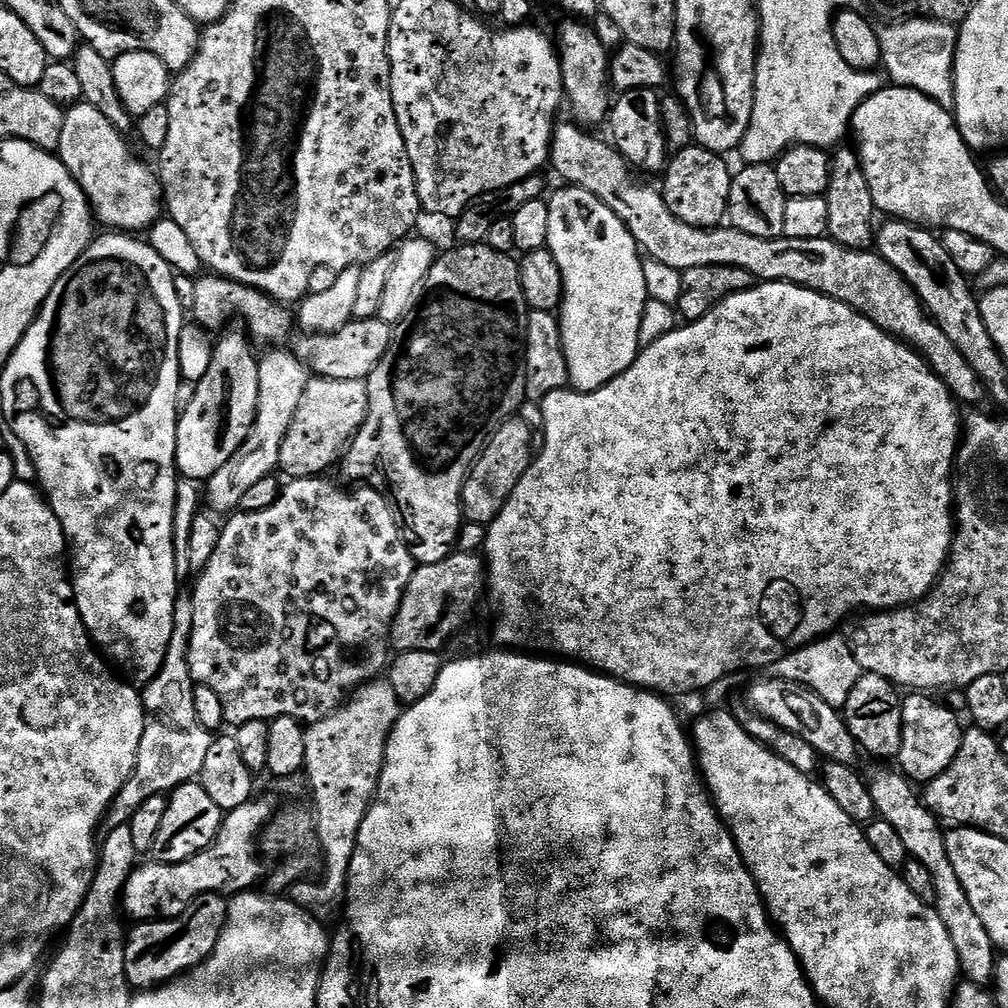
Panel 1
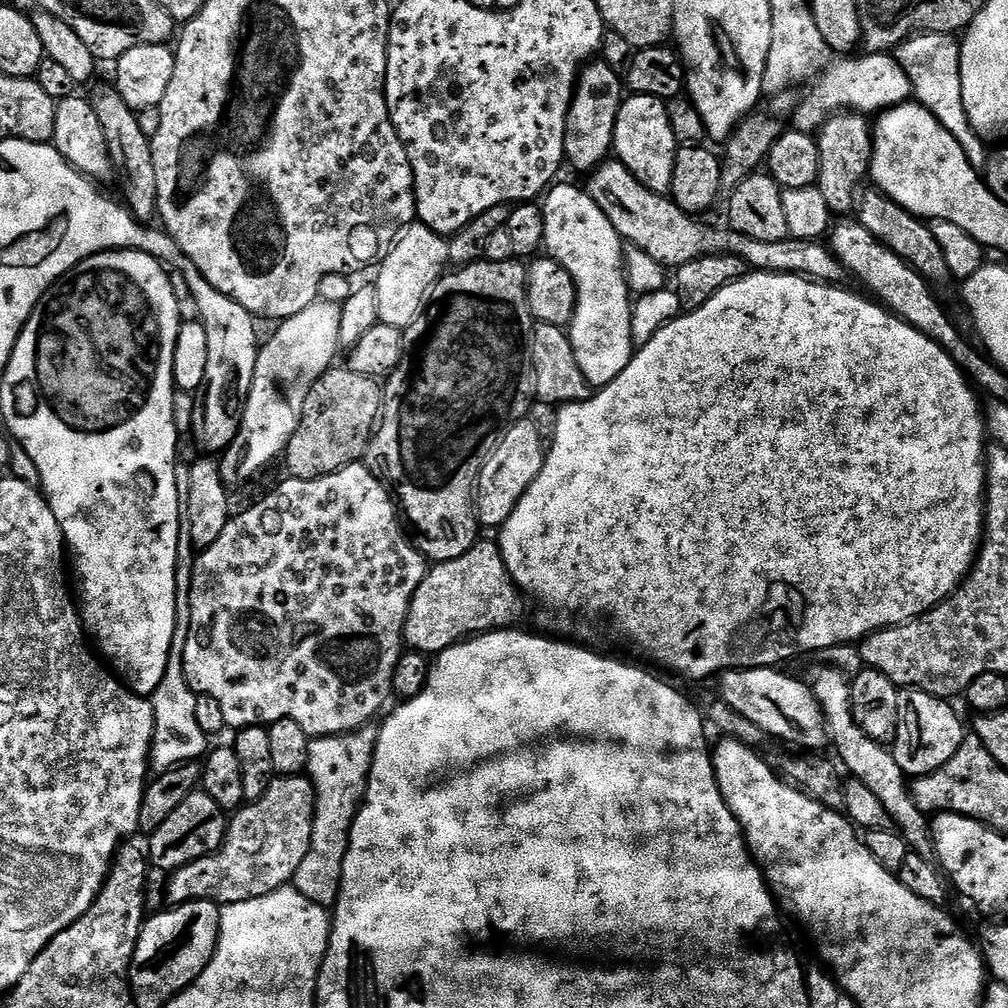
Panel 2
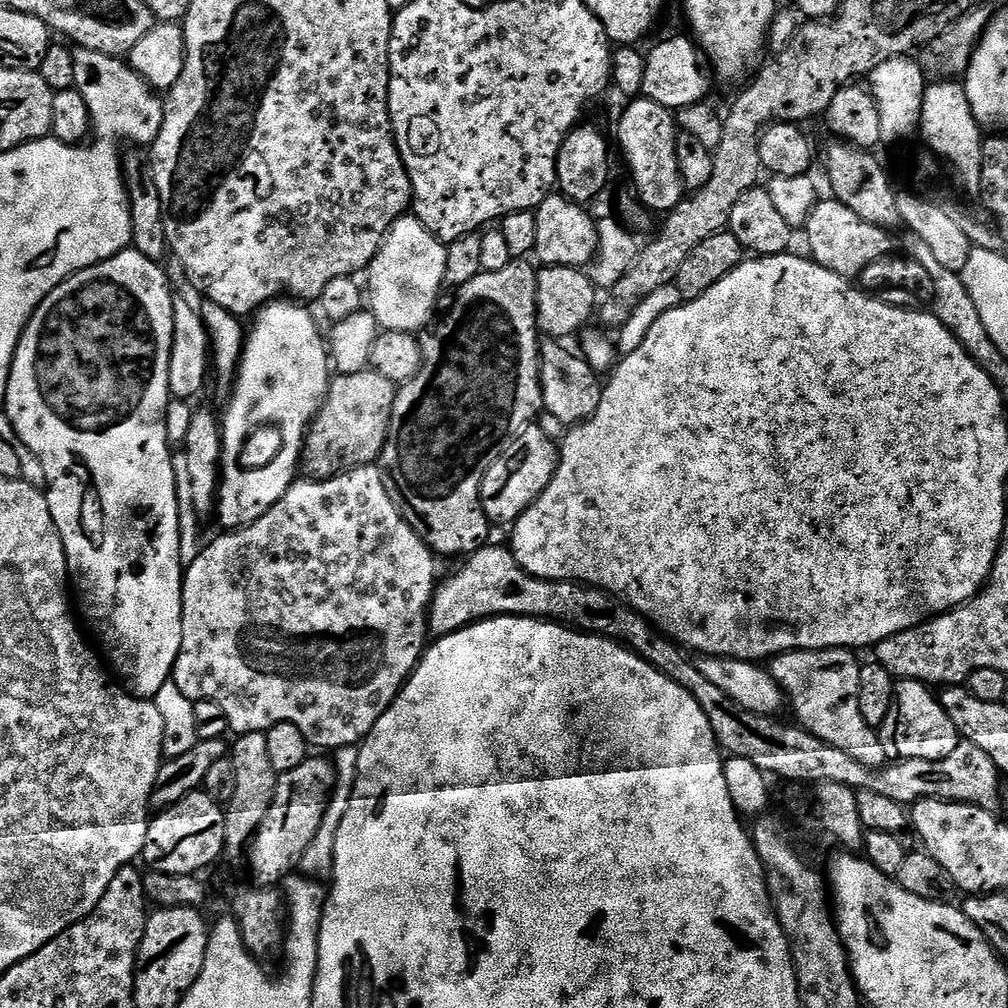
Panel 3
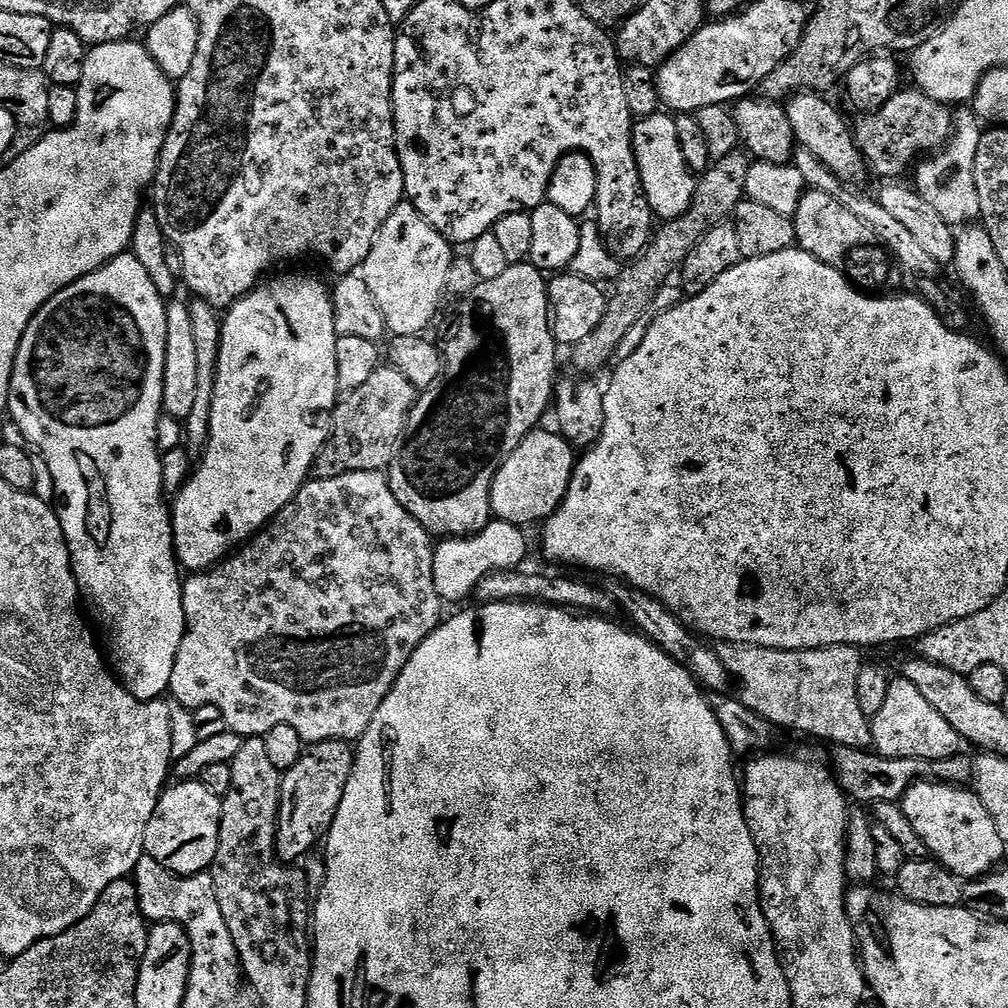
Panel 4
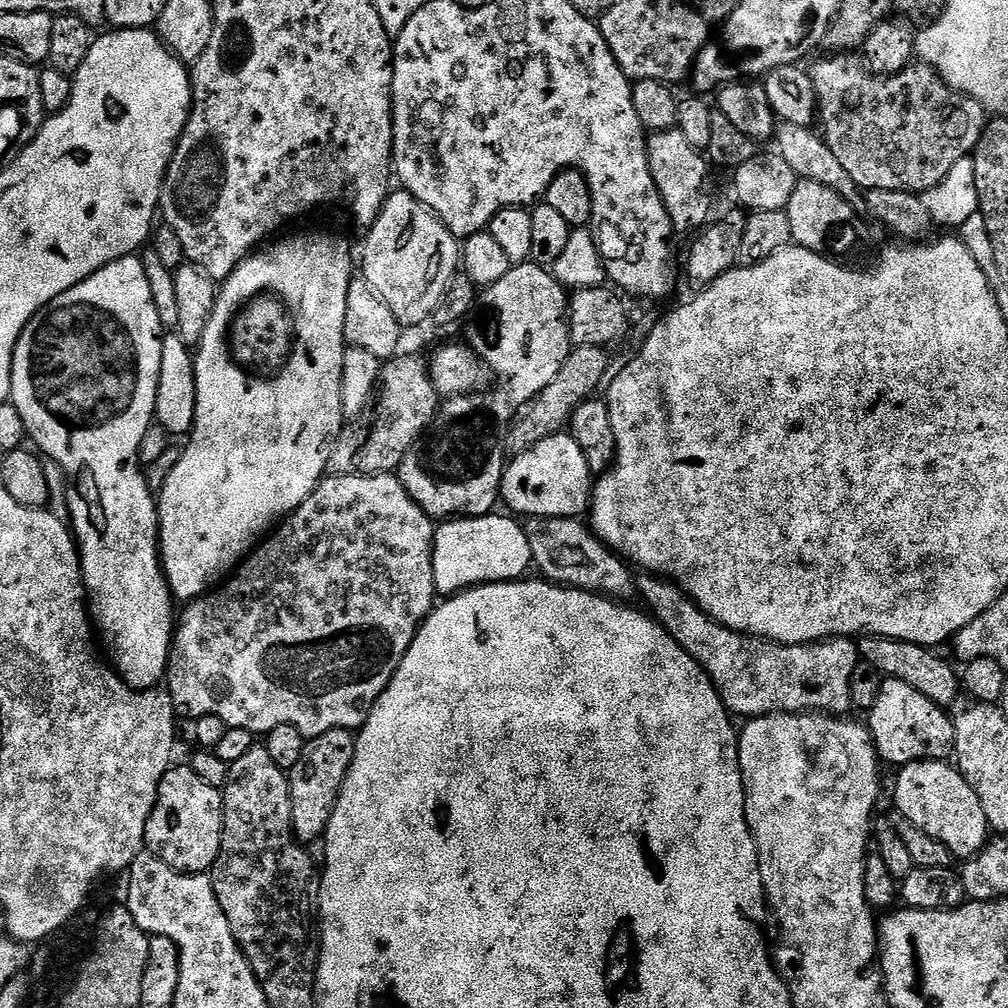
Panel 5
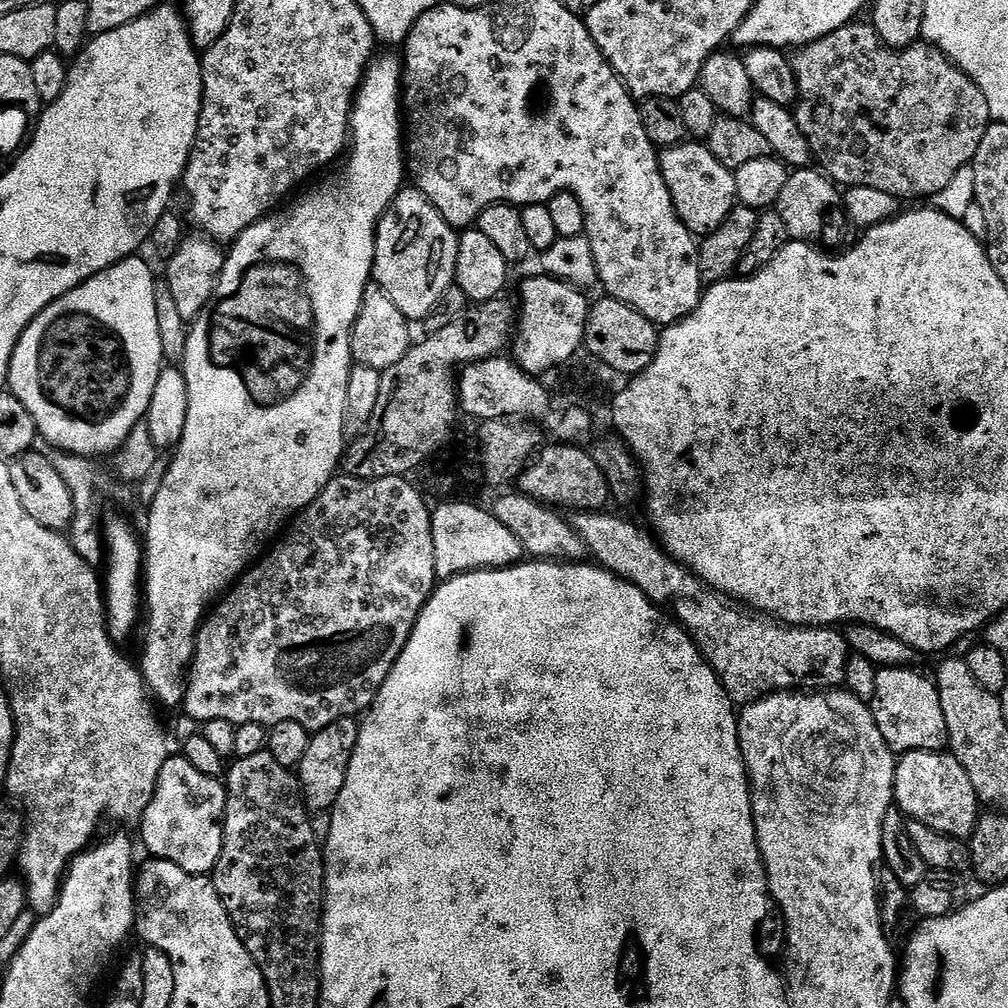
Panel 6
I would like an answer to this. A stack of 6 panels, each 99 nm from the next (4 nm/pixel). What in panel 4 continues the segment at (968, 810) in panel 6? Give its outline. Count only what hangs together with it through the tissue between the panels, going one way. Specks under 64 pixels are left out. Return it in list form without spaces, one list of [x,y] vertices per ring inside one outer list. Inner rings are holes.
[[[918,780],[906,790],[899,805],[928,848],[929,857],[961,880],[967,882],[984,876],[1003,861],[1000,859],[1006,845],[998,838],[998,826],[994,826],[994,818],[986,814],[986,806],[982,806],[975,791],[954,784],[937,784],[934,780]]]

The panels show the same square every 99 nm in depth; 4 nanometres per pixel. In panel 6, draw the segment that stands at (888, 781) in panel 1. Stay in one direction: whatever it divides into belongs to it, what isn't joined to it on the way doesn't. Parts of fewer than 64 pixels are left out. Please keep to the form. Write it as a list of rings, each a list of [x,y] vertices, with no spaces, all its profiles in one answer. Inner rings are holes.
[[[601,510],[599,512],[577,512],[571,517],[570,523],[574,531],[582,538],[582,542],[588,547],[588,556],[599,567],[604,568],[607,572],[613,572],[615,576],[621,576],[626,582],[633,584],[638,590],[642,590],[642,594],[646,594],[646,598],[651,604],[658,608],[670,610],[677,624],[688,633],[690,639],[696,643],[700,653],[706,658],[706,662],[714,670],[714,674],[722,682],[722,686],[726,690],[726,694],[732,699],[733,705],[743,706],[750,704],[754,700],[760,699],[762,696],[769,695],[777,690],[836,690],[843,685],[844,671],[846,670],[846,662],[850,655],[848,643],[844,641],[843,631],[837,630],[835,627],[829,626],[827,628],[797,628],[780,623],[779,620],[774,620],[770,616],[765,616],[747,606],[741,606],[737,601],[730,600],[728,597],[709,588],[703,580],[695,576],[685,564],[679,564],[674,557],[665,552],[661,548],[659,541],[651,531],[639,528],[636,524],[631,524],[628,520],[623,520],[620,516],[611,516],[611,511]]]

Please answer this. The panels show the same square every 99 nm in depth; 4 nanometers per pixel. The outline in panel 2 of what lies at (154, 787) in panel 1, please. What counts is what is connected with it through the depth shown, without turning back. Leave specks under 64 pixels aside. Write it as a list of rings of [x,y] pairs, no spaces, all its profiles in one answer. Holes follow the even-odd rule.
[[[187,530],[180,531],[178,534],[178,558],[176,559],[176,629],[174,630],[174,642],[170,646],[170,658],[166,666],[166,674],[162,678],[156,693],[150,697],[150,703],[154,710],[154,738],[152,739],[150,768],[156,774],[168,772],[172,768],[180,767],[181,764],[199,761],[210,748],[209,737],[205,736],[202,726],[198,726],[198,718],[194,718],[197,695],[186,682],[186,674],[184,673],[184,647],[190,630],[190,590],[192,589],[197,555],[198,550],[194,546],[194,538],[190,538]]]

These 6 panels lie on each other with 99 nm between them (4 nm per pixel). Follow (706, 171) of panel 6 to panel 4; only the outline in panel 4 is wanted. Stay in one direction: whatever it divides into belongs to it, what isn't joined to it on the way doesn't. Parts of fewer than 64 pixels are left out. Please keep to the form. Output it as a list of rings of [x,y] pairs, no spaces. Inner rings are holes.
[[[661,110],[639,117],[632,125],[632,141],[634,156],[638,162],[638,174],[642,178],[642,188],[652,207],[653,217],[660,222],[677,220],[690,210],[694,202],[698,176],[690,170],[686,158],[682,158],[676,116]]]

